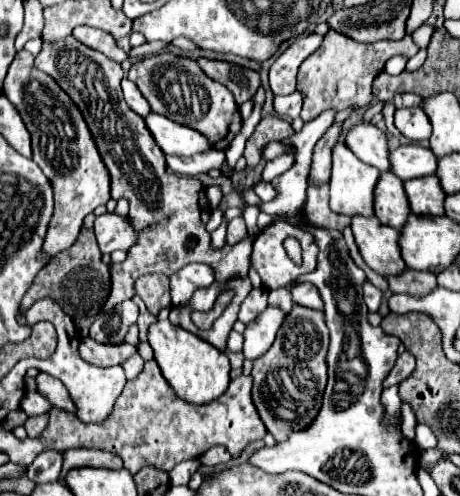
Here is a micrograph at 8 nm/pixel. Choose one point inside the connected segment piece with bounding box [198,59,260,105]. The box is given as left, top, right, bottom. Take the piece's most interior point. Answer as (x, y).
(240, 81)

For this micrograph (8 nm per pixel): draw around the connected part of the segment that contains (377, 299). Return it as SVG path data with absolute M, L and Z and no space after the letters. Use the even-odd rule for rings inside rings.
M364 283L364 303L372 313L376 313L382 303L382 291L376 289L372 283Z

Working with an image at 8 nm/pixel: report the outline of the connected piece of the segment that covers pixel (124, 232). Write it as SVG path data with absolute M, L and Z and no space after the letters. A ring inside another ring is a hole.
M104 213L96 217L94 233L102 253L112 253L116 249L126 251L130 245L136 243L140 235L136 229L132 229L132 225L124 217L112 213Z

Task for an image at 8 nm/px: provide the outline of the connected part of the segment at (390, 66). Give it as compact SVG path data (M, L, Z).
M398 55L398 57L392 57L392 59L388 59L388 63L386 63L386 67L384 67L384 71L388 73L388 75L400 75L402 71L404 71L404 65L406 65L406 57L402 57L402 55Z

